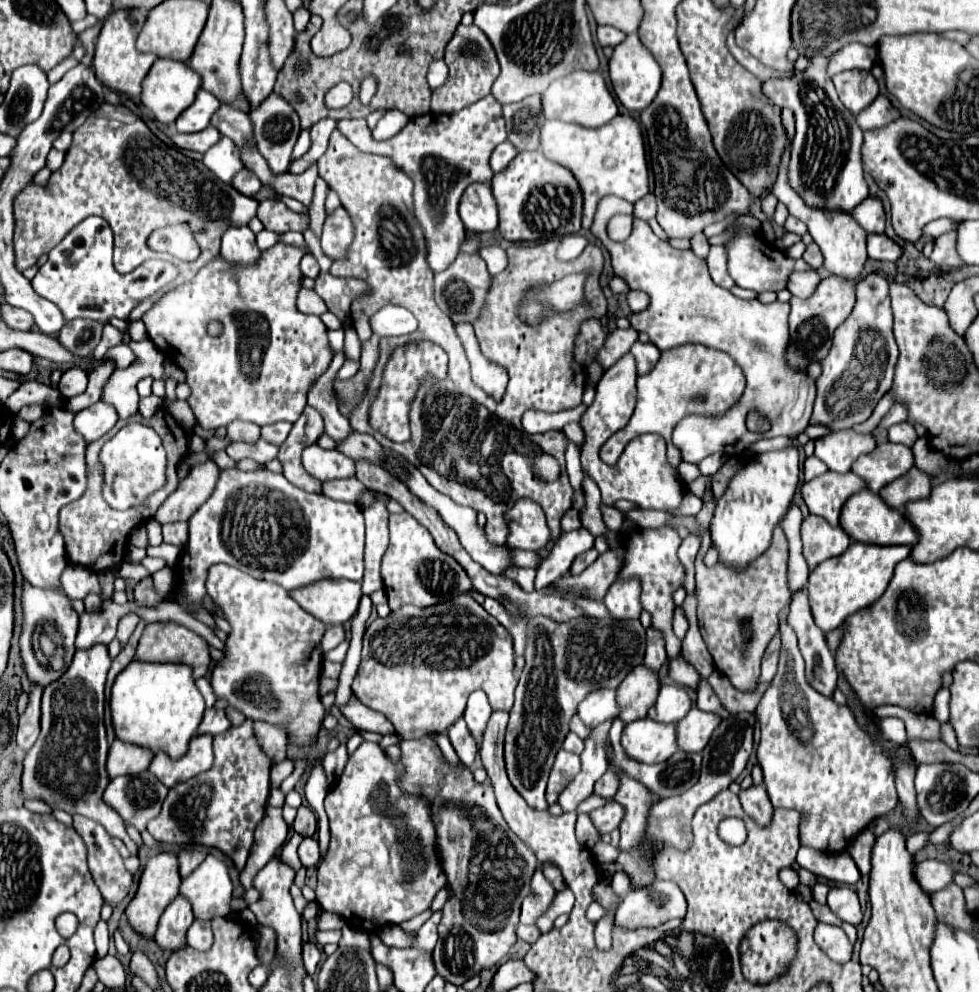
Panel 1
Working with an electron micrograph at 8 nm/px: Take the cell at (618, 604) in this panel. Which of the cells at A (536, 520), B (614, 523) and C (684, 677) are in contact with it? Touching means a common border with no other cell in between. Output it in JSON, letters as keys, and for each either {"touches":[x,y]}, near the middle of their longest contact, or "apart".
{"A":"apart","B":"apart","C":"apart"}

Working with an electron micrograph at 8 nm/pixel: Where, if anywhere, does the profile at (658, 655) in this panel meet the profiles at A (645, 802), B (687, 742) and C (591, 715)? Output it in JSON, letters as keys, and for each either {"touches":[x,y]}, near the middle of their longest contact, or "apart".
{"A":"apart","B":"apart","C":"apart"}

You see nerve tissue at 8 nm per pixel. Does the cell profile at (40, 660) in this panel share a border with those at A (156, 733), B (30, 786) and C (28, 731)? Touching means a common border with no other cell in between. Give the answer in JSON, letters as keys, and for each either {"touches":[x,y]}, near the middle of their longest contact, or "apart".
{"A":"apart","B":{"touches":[62,673]},"C":{"touches":[37,683]}}

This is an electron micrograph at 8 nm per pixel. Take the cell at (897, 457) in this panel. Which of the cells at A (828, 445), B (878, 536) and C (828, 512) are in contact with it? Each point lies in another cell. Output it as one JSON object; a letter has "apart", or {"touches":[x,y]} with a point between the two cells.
{"A":{"touches":[861,456]},"B":{"touches":[871,491]},"C":{"touches":[859,477]}}

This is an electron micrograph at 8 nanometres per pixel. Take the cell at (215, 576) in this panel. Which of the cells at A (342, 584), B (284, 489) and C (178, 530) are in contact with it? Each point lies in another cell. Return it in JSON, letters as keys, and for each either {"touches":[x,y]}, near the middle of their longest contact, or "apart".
{"A":{"touches":[305,609]},"B":{"touches":[245,573]},"C":"apart"}

